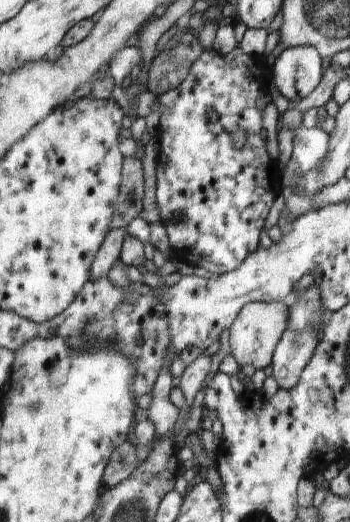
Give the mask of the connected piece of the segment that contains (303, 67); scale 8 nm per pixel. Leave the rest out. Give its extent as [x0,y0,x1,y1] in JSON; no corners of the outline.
[270,46,323,102]

